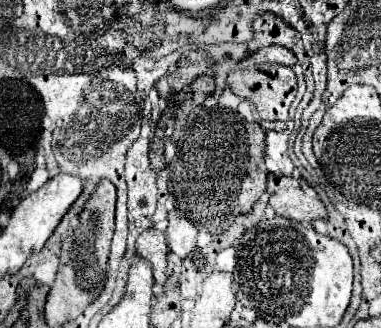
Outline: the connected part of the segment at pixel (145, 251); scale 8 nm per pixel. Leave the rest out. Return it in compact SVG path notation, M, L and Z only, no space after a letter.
M144 230L136 240L136 252L138 256L142 256L144 260L152 264L156 284L164 284L166 282L166 252L168 252L164 234L154 234L150 230Z

